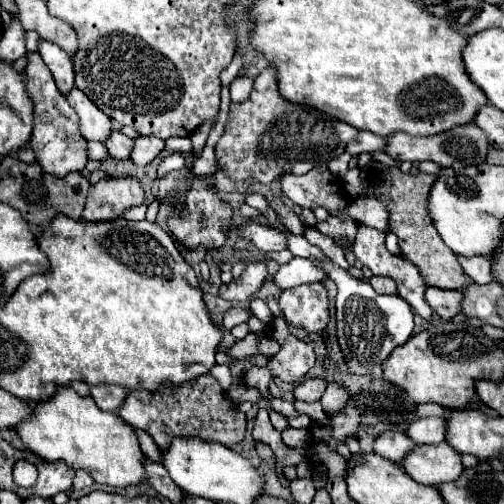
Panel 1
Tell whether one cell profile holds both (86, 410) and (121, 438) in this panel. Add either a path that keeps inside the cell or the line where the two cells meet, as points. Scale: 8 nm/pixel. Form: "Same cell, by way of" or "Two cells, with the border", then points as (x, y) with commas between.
Same cell, by way of (121, 435)

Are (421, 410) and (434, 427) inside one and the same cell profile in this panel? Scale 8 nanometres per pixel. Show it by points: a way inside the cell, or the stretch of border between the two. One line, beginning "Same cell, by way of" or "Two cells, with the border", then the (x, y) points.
Two cells, with the border (416, 418), (444, 416)

